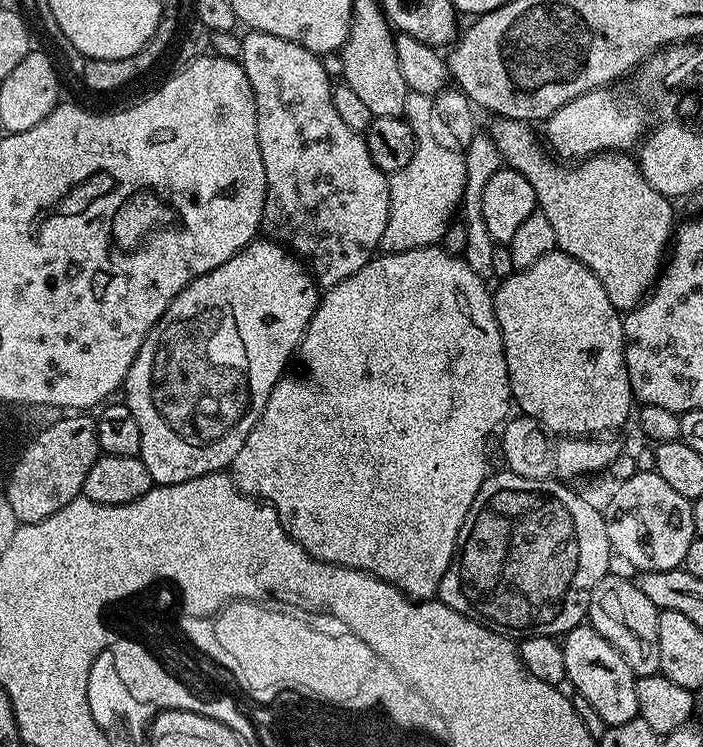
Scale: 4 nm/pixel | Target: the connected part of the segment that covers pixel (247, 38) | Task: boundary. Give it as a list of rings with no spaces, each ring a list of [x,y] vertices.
[[[248,30],[242,36],[238,63],[244,67],[256,99],[258,146],[266,166],[268,193],[260,232],[303,258],[317,285],[324,290],[330,289],[362,270],[380,248],[390,214],[389,173],[374,166],[363,135],[350,130],[350,126],[342,122],[338,110],[334,110],[334,84],[317,53],[274,34]]]

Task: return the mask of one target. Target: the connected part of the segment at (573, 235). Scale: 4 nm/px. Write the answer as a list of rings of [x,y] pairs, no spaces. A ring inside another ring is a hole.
[[[496,118],[491,121],[492,129],[490,135],[492,141],[495,142],[496,148],[500,151],[500,159],[505,165],[514,170],[518,170],[518,174],[522,174],[526,178],[526,182],[530,182],[530,186],[534,186],[534,194],[536,195],[536,206],[539,212],[546,214],[546,218],[550,221],[550,227],[554,229],[554,238],[556,239],[556,246],[559,251],[565,252],[568,256],[573,256],[576,260],[580,260],[592,271],[598,279],[602,282],[602,286],[606,290],[606,294],[610,298],[610,302],[614,302],[617,312],[627,314],[632,309],[639,306],[640,301],[648,295],[651,287],[656,282],[657,276],[662,271],[662,265],[666,260],[666,253],[670,248],[670,241],[674,236],[674,224],[668,221],[668,204],[670,204],[669,197],[658,194],[658,190],[654,190],[654,186],[650,186],[650,182],[646,182],[646,178],[640,173],[640,165],[635,159],[632,160],[623,151],[618,152],[597,152],[594,156],[586,156],[579,162],[564,163],[559,159],[553,158],[546,151],[545,145],[536,137],[536,132],[531,123],[522,120],[505,120],[503,118]]]

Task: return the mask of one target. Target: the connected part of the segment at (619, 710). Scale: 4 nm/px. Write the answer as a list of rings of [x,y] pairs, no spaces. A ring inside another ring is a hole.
[[[585,622],[563,633],[564,657],[566,658],[566,680],[572,683],[572,692],[586,698],[598,714],[602,714],[605,725],[630,722],[640,714],[638,710],[638,690],[636,682],[638,677],[626,666],[626,658],[598,634],[591,624]]]

